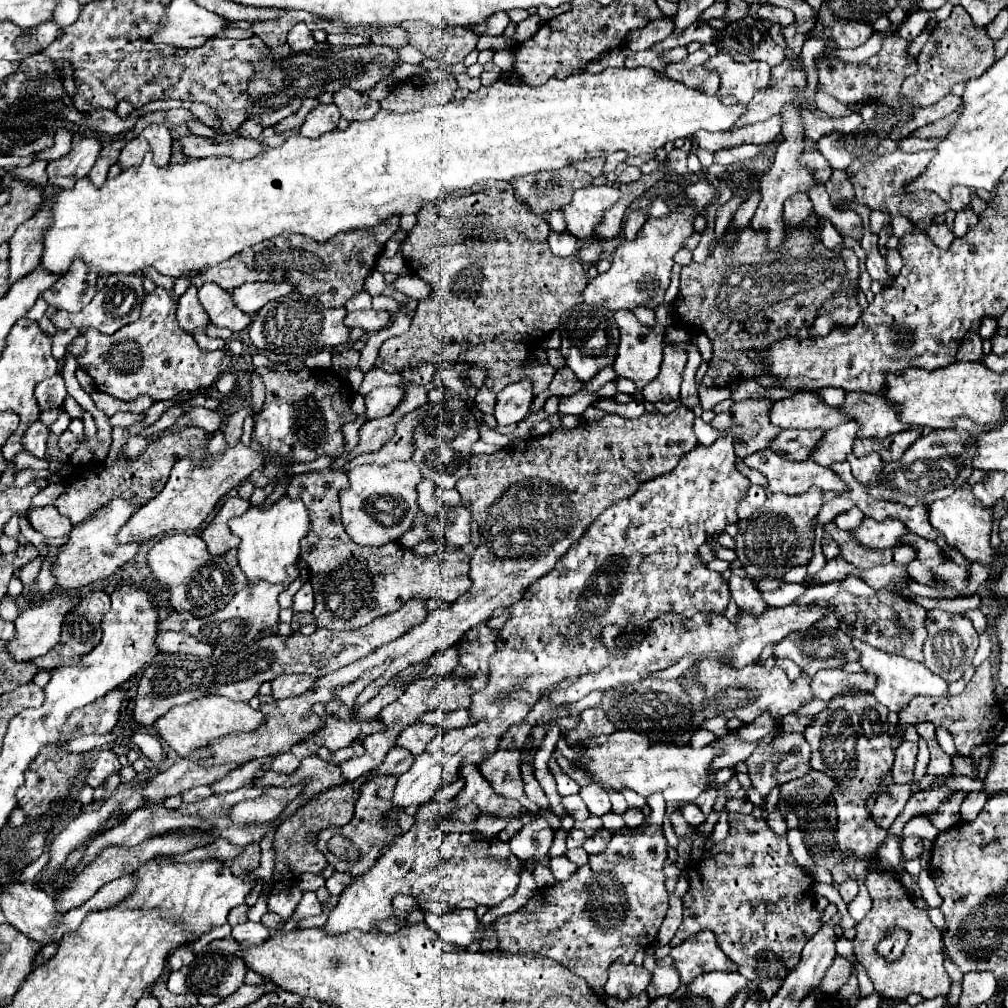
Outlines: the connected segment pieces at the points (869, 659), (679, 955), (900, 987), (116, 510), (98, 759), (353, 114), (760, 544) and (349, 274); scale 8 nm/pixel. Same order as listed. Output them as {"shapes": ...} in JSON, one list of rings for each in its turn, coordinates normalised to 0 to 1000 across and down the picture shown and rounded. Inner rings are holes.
{"shapes":[[[[845,634],[845,642],[853,648],[851,650],[851,658],[855,660],[855,664],[863,670],[869,672],[869,684],[867,684],[867,691],[871,693],[871,697],[879,699],[883,705],[893,705],[897,703],[905,691],[909,689],[929,689],[929,691],[938,691],[938,684],[940,678],[933,672],[927,670],[925,666],[921,666],[915,658],[911,656],[903,656],[899,652],[891,652],[891,650],[881,650],[873,644],[867,644],[863,640],[859,640],[857,636]]],[[[694,924],[688,930],[683,930],[677,938],[665,943],[665,949],[671,955],[677,975],[685,975],[696,965],[704,963],[730,963],[730,957],[712,941],[708,926]]],[[[865,862],[861,864],[857,878],[865,890],[865,902],[855,914],[849,916],[847,945],[851,955],[857,957],[863,973],[867,975],[867,983],[877,989],[891,989],[891,991],[899,991],[903,985],[913,985],[917,991],[937,989],[944,973],[937,961],[935,924],[927,920],[919,904],[913,904],[905,896],[899,880],[893,876],[889,866],[877,862]],[[883,922],[899,922],[899,926],[903,926],[903,934],[899,936],[895,949],[879,957],[879,953],[871,949],[871,934],[879,930]]],[[[115,493],[107,501],[103,501],[101,505],[97,505],[85,517],[73,521],[71,527],[69,527],[69,537],[60,543],[58,557],[52,563],[52,566],[56,570],[56,580],[62,582],[62,584],[83,582],[83,580],[87,580],[91,576],[109,572],[117,563],[121,563],[125,557],[129,557],[137,549],[137,545],[139,545],[141,539],[139,537],[119,539],[115,531],[121,525],[121,521],[125,521],[125,517],[137,505],[139,505],[139,501],[135,501],[133,497],[127,497],[123,493]]],[[[97,745],[93,749],[93,755],[91,755],[91,763],[87,765],[85,769],[85,777],[89,781],[97,781],[103,777],[103,773],[113,767],[113,765],[119,765],[119,755],[117,751],[111,747],[111,745]]],[[[337,88],[335,92],[331,92],[331,102],[335,104],[339,116],[345,120],[369,118],[377,110],[375,100],[355,92],[351,88]]],[[[805,483],[802,489],[796,491],[782,492],[769,489],[762,493],[754,505],[756,509],[748,509],[744,515],[732,517],[734,525],[728,537],[736,564],[740,564],[740,568],[748,574],[754,572],[774,574],[784,563],[800,561],[806,553],[806,541],[808,541],[808,527],[804,525],[804,519],[815,501],[816,487],[811,483]],[[792,533],[796,533],[796,537],[792,537]]],[[[387,213],[373,225],[337,231],[337,235],[331,235],[323,241],[315,241],[300,233],[288,233],[288,239],[284,241],[276,241],[274,237],[270,237],[270,243],[254,247],[250,245],[214,265],[204,265],[198,271],[198,277],[204,281],[214,281],[224,289],[230,289],[232,285],[238,285],[246,279],[288,281],[300,293],[313,293],[321,301],[321,305],[341,305],[343,299],[351,295],[351,291],[357,291],[361,287],[363,273],[371,267],[375,255],[381,249],[383,239],[395,227],[397,213]]]]}

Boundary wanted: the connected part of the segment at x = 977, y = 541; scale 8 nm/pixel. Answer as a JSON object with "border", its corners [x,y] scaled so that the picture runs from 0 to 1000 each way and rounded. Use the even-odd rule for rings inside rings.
{"border":[[[956,479],[944,493],[931,495],[931,497],[923,499],[921,501],[921,515],[923,515],[923,521],[937,531],[937,535],[942,543],[952,545],[952,549],[956,553],[960,553],[964,559],[968,559],[968,557],[982,559],[982,555],[986,551],[984,543],[982,543],[982,531],[986,525],[986,521],[982,519],[982,505],[972,501],[972,497],[964,491],[960,479]],[[962,515],[970,515],[970,517],[960,519]]]}

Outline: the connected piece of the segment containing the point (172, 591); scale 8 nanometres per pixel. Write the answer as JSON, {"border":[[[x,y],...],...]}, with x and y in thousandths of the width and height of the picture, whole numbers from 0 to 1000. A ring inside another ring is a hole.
{"border":[[[169,529],[151,541],[145,551],[147,564],[155,580],[167,588],[169,600],[173,604],[185,604],[190,610],[208,610],[226,600],[232,592],[232,574],[224,555],[220,551],[212,553],[206,549],[204,539],[196,531]]]}

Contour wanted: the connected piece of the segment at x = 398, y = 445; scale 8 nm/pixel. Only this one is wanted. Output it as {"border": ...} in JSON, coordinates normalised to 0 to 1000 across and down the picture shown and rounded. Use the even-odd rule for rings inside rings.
{"border":[[[425,402],[401,412],[395,420],[393,420],[393,426],[391,426],[391,432],[385,439],[379,441],[379,445],[371,447],[371,449],[359,449],[357,453],[351,453],[349,457],[345,457],[339,465],[339,469],[343,469],[345,465],[349,463],[355,463],[355,461],[363,461],[363,459],[373,459],[373,461],[383,461],[383,459],[389,459],[393,455],[407,455],[409,449],[411,449],[411,443],[407,441],[407,436],[409,436],[409,428],[411,424],[417,420],[419,412],[423,410]]]}

